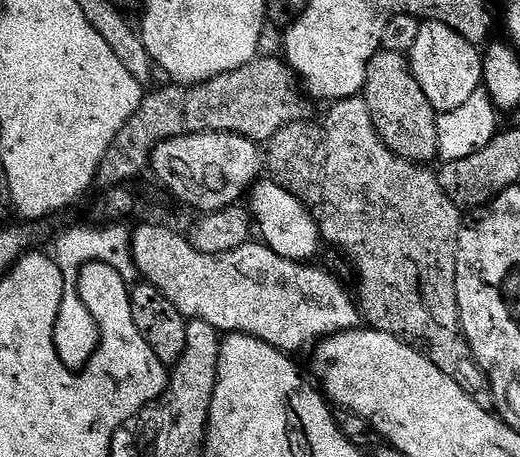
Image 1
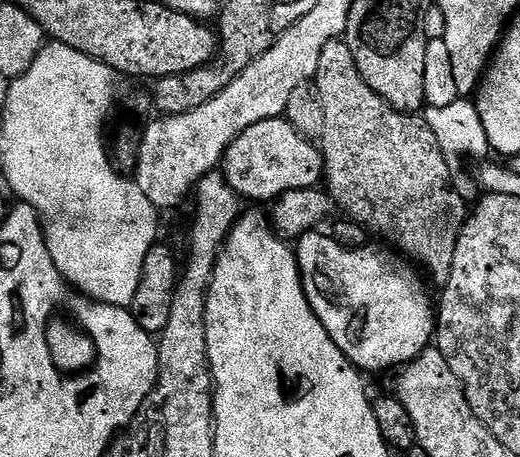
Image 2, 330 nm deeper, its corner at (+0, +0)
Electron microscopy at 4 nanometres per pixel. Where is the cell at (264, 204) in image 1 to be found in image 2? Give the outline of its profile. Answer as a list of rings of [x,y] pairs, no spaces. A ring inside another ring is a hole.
[[[317,230],[308,232],[305,236],[295,241],[294,251],[296,261],[300,267],[300,277],[304,283],[304,293],[310,302],[310,306],[314,310],[314,314],[322,322],[322,326],[326,326],[326,330],[330,334],[330,338],[338,346],[338,350],[342,350],[342,354],[346,354],[346,358],[350,363],[356,365],[357,368],[368,372],[384,372],[387,368],[393,370],[399,369],[401,366],[410,364],[414,358],[418,358],[433,343],[434,329],[436,327],[436,317],[434,315],[434,300],[428,297],[428,292],[424,289],[424,284],[420,281],[421,273],[403,255],[397,254],[392,250],[384,250],[388,252],[379,252],[376,248],[343,248],[336,240],[331,240],[328,236],[323,236],[323,231]]]

